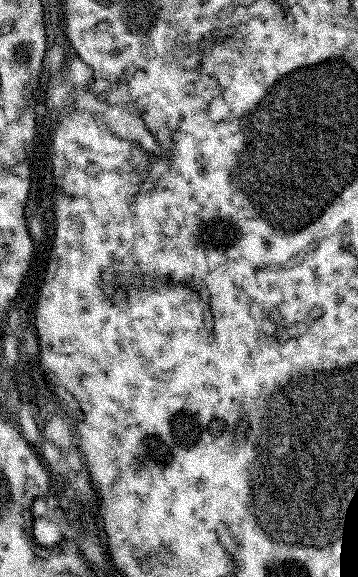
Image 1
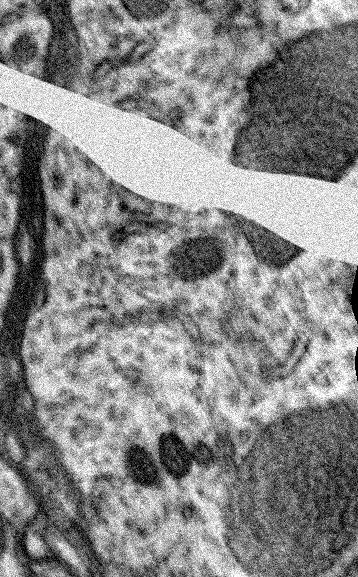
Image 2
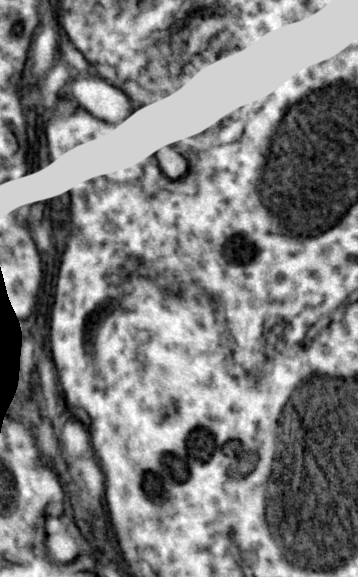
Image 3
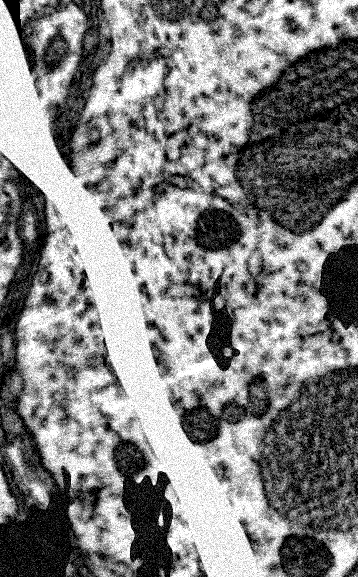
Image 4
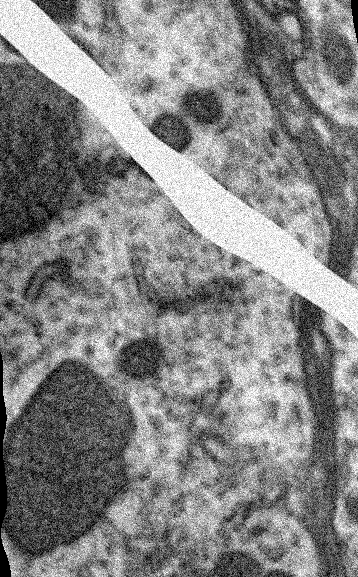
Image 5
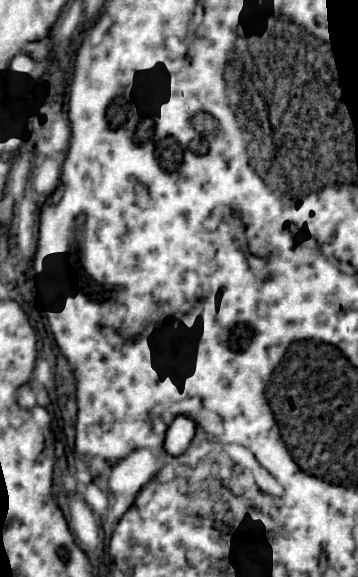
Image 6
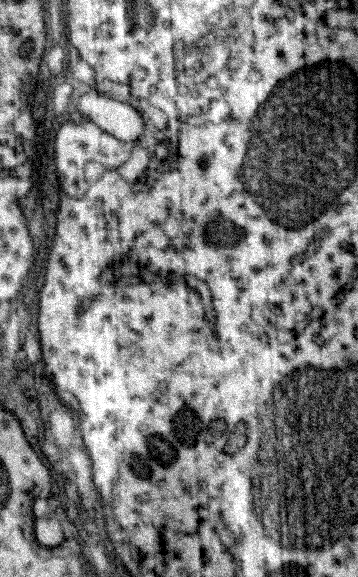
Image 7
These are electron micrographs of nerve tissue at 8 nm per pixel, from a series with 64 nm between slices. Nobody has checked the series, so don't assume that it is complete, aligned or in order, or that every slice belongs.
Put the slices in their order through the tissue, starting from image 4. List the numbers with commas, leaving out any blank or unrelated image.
4, 2, 5, 1, 7, 3, 6

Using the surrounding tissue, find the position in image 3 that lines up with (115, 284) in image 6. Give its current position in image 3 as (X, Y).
(124, 314)

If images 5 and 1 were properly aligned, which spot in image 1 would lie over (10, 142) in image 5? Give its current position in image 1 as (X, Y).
(313, 469)

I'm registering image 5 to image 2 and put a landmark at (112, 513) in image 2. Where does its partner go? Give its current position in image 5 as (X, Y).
(230, 55)

